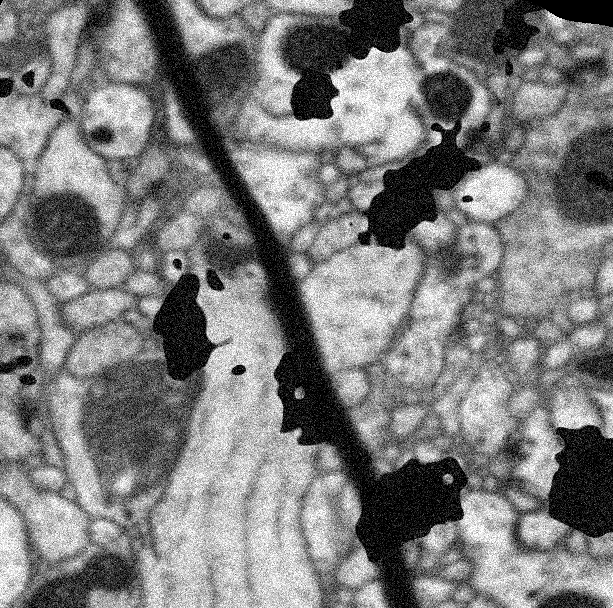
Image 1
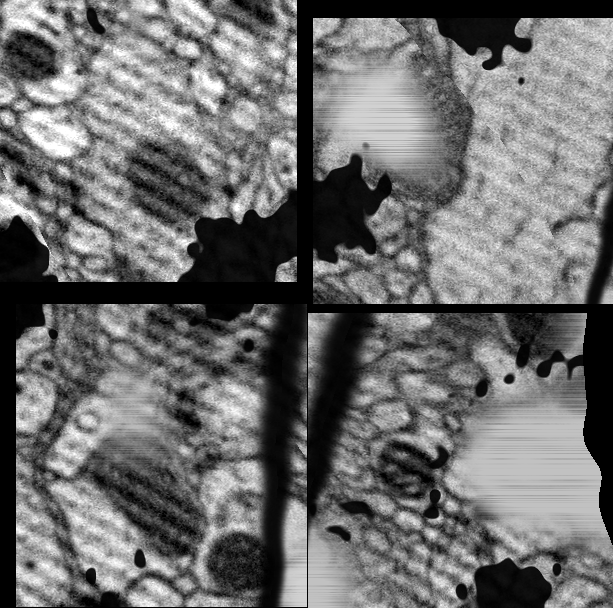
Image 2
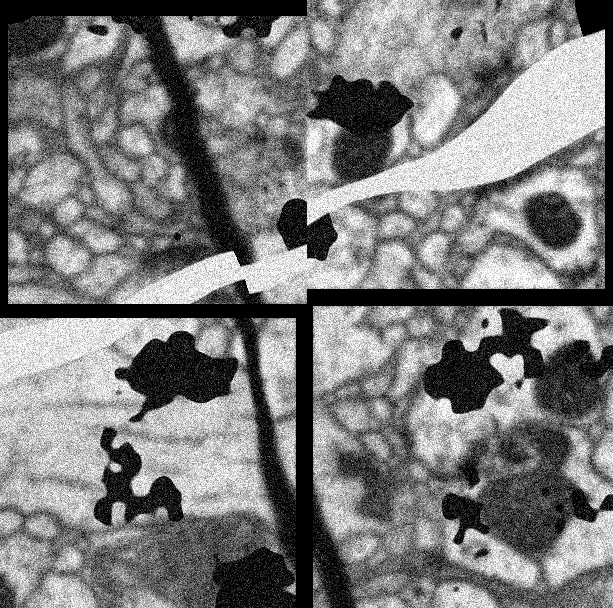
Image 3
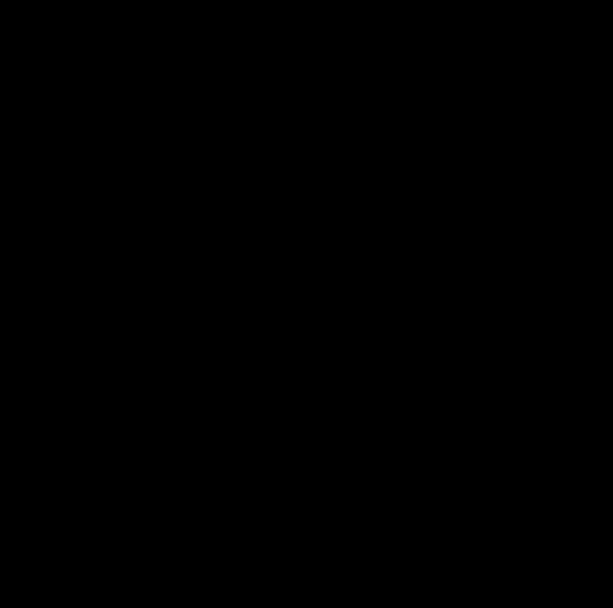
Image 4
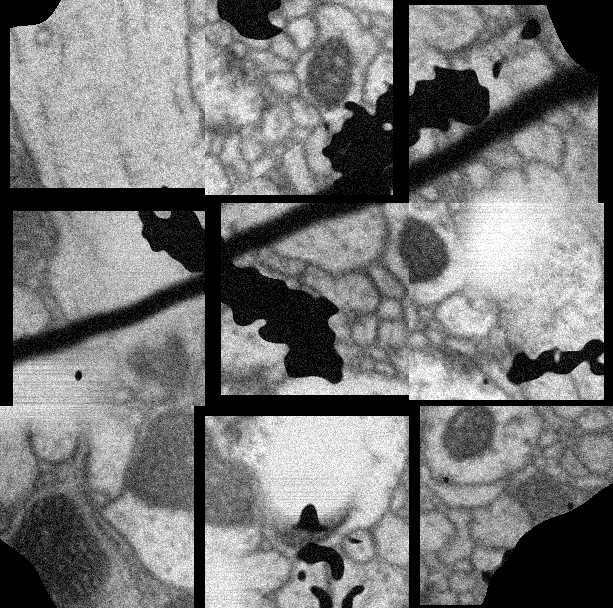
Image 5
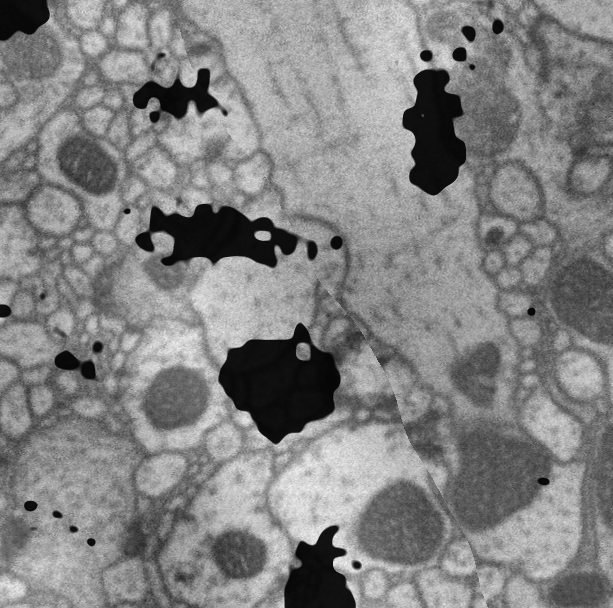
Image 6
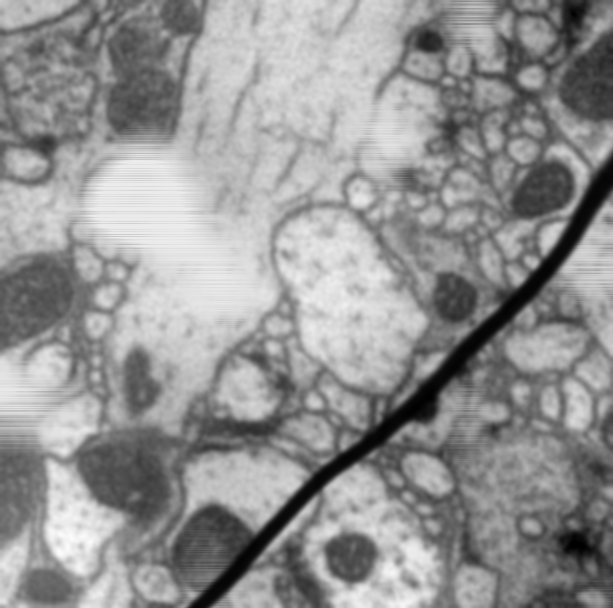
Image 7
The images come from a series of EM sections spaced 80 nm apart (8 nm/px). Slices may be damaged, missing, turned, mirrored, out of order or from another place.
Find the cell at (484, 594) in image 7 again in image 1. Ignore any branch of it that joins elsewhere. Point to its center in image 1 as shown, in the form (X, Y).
(534, 99)

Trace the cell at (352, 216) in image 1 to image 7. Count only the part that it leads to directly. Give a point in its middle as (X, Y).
(356, 410)

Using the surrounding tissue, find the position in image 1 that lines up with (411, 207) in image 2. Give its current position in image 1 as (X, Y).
(143, 354)

